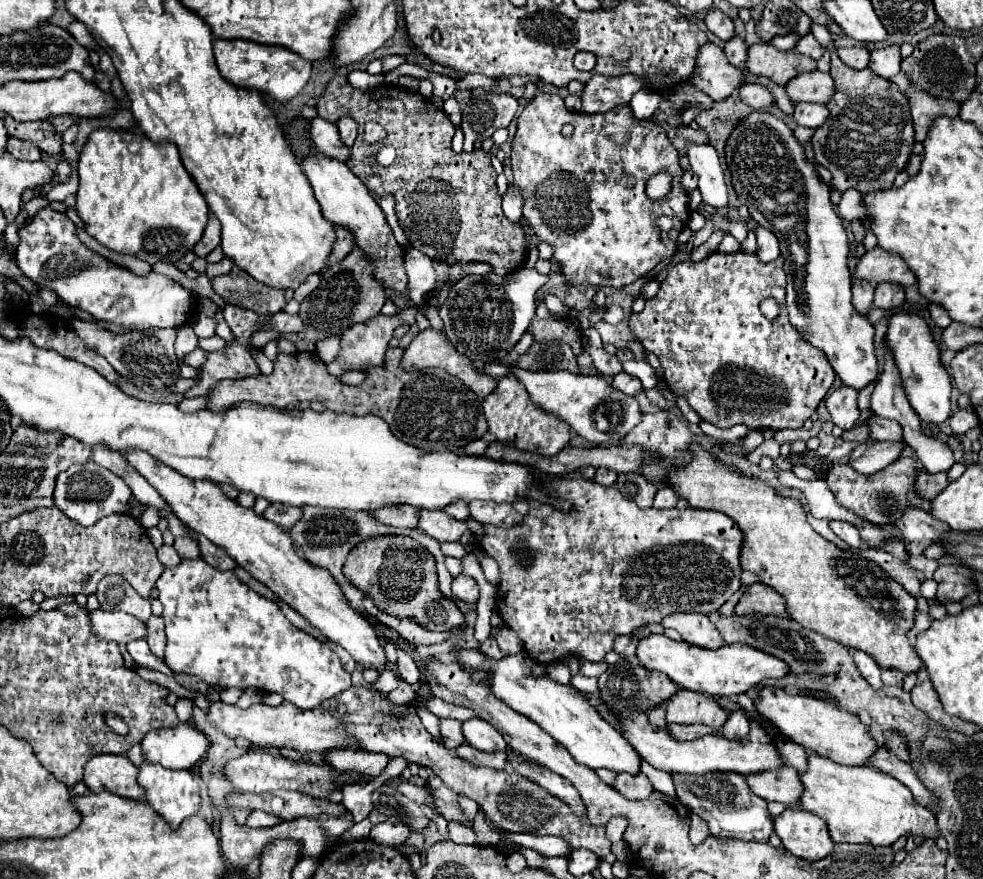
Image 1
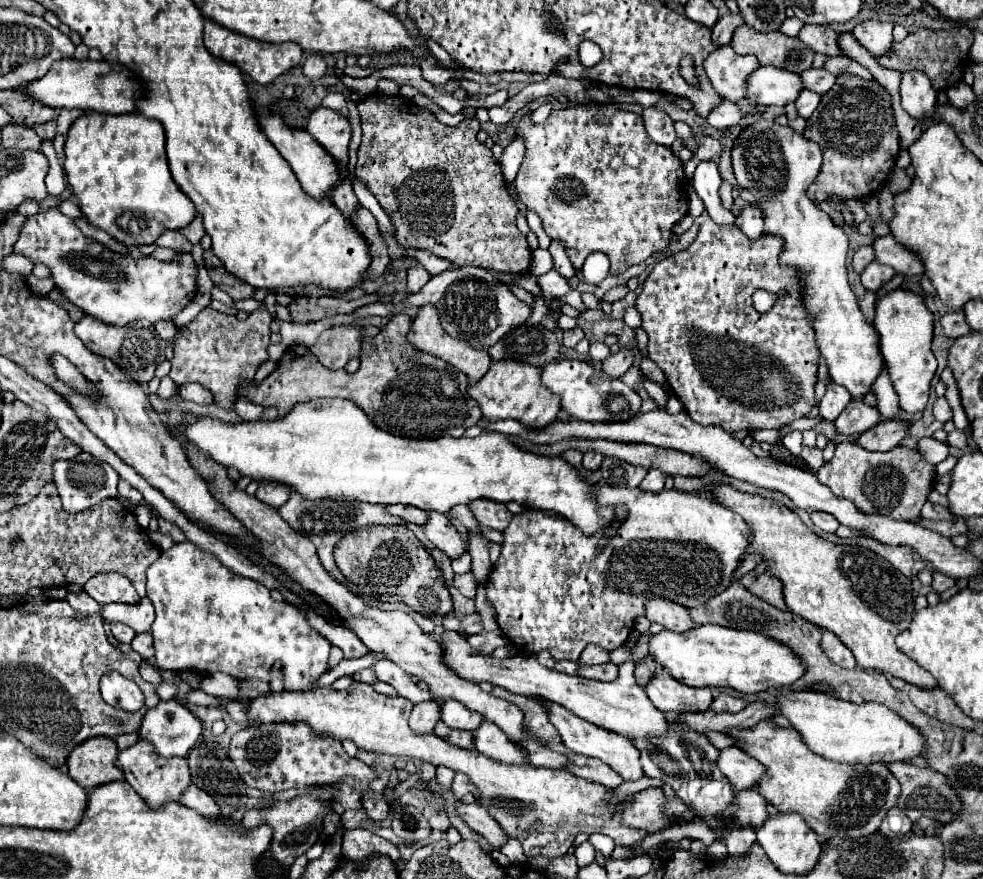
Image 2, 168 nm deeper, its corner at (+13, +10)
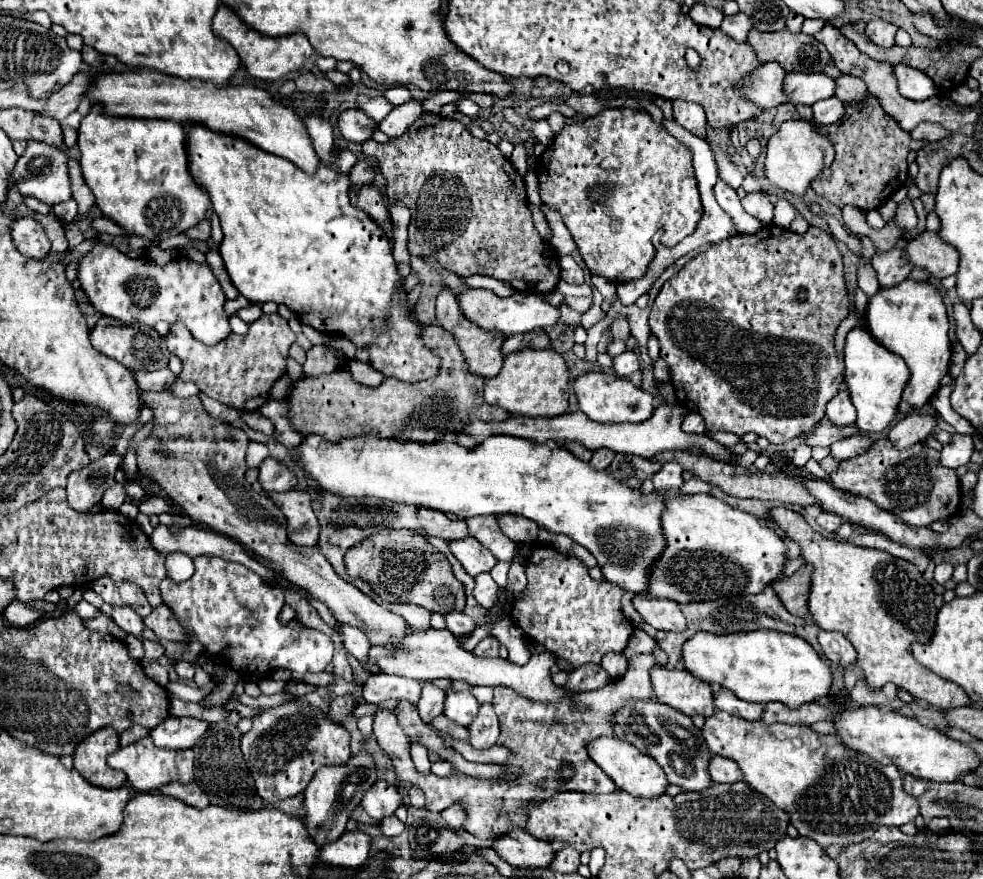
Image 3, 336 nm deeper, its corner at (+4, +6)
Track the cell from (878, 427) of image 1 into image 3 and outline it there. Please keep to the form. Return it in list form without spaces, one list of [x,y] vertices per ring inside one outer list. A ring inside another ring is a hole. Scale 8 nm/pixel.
[[[817,424],[813,432],[807,434],[807,440],[805,444],[807,446],[831,446],[833,442],[845,438],[845,436],[851,436],[851,434],[857,434],[857,426],[851,424],[851,426],[845,426],[845,428],[837,428],[837,426],[821,426]]]

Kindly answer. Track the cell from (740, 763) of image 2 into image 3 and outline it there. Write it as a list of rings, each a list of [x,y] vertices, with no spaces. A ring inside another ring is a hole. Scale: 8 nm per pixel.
[[[713,756],[709,764],[709,776],[713,782],[739,782],[741,780],[741,770],[733,760],[727,760],[723,756]]]

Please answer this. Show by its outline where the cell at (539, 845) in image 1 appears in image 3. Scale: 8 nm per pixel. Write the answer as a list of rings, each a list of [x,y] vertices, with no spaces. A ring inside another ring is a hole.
[[[454,804],[453,806],[443,810],[441,815],[447,825],[452,828],[461,827],[465,821],[465,812],[463,812],[460,804]]]

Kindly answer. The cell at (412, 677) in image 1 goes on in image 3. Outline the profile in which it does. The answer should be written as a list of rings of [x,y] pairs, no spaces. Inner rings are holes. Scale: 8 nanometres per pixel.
[[[377,674],[371,676],[363,684],[363,698],[369,704],[381,704],[389,698],[407,700],[415,704],[421,696],[421,682],[401,676],[389,676],[389,674]]]

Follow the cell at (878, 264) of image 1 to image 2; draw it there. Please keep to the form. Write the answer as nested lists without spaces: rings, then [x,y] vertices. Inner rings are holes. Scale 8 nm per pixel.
[[[882,236],[872,242],[878,264],[892,266],[898,274],[914,276],[922,274],[922,262],[904,246],[900,246],[892,236]]]

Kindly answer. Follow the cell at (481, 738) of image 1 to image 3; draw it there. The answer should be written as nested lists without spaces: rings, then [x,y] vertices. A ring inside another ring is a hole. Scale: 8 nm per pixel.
[[[447,690],[445,694],[445,716],[451,718],[453,722],[461,724],[461,726],[469,726],[471,720],[477,716],[479,710],[479,702],[475,700],[475,696],[469,690]]]

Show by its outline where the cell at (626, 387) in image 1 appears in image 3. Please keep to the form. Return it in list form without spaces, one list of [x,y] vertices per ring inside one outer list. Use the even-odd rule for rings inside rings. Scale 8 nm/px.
[[[627,350],[627,352],[619,354],[619,356],[615,356],[613,358],[613,368],[615,368],[617,376],[621,376],[621,378],[631,376],[633,372],[639,370],[639,356],[637,356],[637,352]]]

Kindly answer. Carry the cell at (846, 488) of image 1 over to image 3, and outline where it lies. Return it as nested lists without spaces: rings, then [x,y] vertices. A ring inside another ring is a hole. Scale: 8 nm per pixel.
[[[881,438],[867,454],[841,462],[837,470],[829,474],[829,480],[843,492],[873,500],[879,508],[903,518],[909,526],[929,526],[937,520],[947,520],[961,510],[963,494],[955,470],[945,468],[939,462],[939,452],[925,444],[897,450],[887,438]]]

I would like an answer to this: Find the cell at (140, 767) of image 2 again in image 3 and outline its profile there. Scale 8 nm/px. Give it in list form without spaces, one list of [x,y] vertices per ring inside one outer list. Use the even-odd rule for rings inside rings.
[[[151,736],[141,738],[129,746],[117,748],[111,756],[107,756],[107,764],[127,774],[127,782],[139,792],[151,792],[161,788],[167,782],[191,782],[193,780],[193,750],[165,750],[157,748]]]

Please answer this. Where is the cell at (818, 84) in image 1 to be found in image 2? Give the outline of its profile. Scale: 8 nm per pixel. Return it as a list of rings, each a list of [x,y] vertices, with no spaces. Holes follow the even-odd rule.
[[[810,68],[810,70],[806,70],[806,72],[800,74],[800,80],[802,80],[802,86],[804,86],[806,90],[824,94],[824,92],[828,92],[828,90],[834,86],[836,76],[830,74],[828,70],[816,70],[816,68]]]

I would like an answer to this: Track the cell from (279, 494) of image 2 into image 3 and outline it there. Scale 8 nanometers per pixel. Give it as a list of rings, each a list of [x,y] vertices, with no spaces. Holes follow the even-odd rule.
[[[265,458],[259,466],[259,484],[267,494],[271,494],[271,492],[289,492],[297,488],[299,482],[297,476],[285,464],[273,458]]]

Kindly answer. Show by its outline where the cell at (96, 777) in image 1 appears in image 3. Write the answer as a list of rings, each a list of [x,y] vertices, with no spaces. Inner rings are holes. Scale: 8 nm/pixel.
[[[101,728],[87,736],[87,740],[79,742],[79,748],[73,752],[73,766],[91,784],[99,784],[103,788],[123,786],[123,772],[109,768],[105,760],[111,752],[115,752],[115,748],[119,748],[117,732],[113,728]]]

